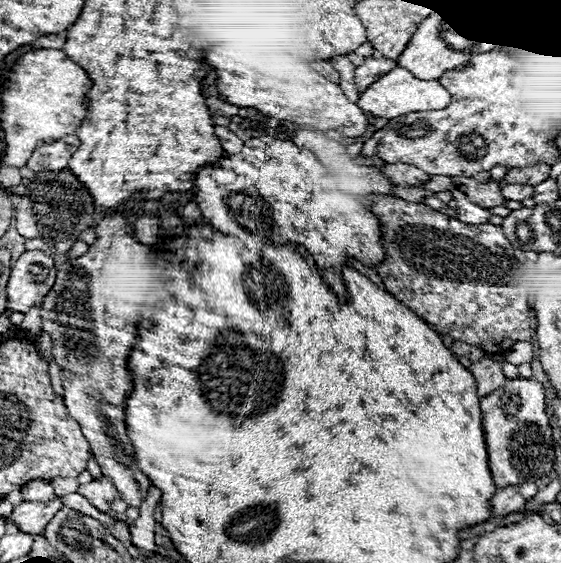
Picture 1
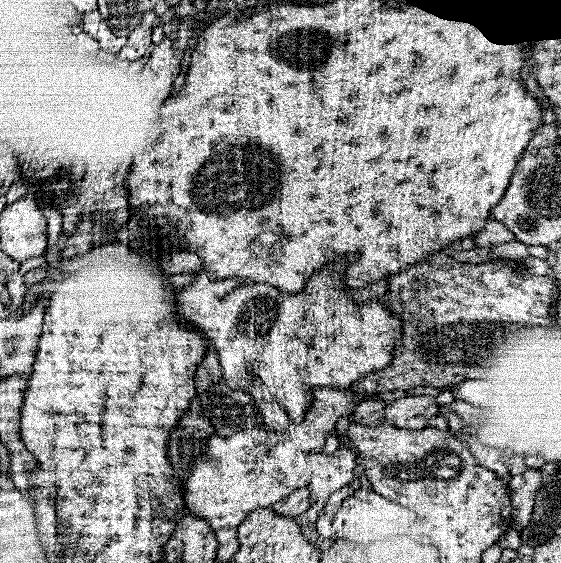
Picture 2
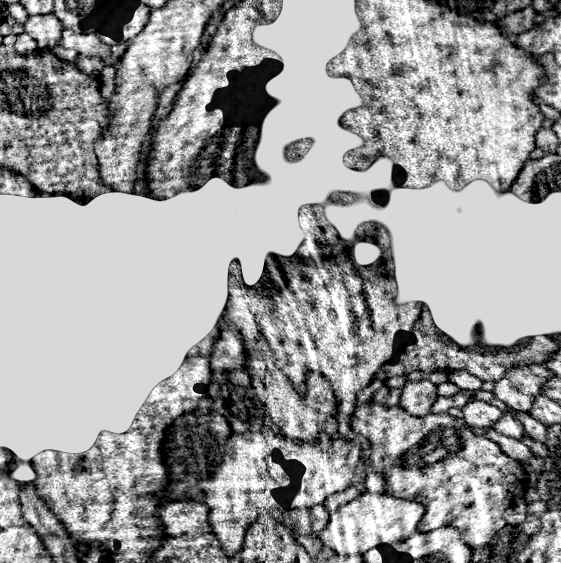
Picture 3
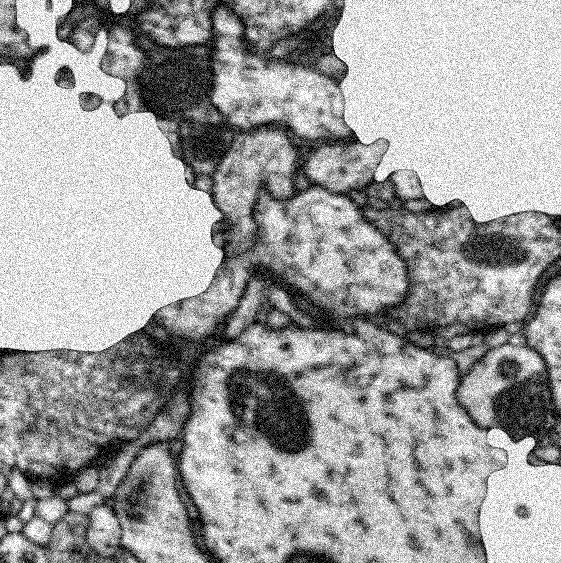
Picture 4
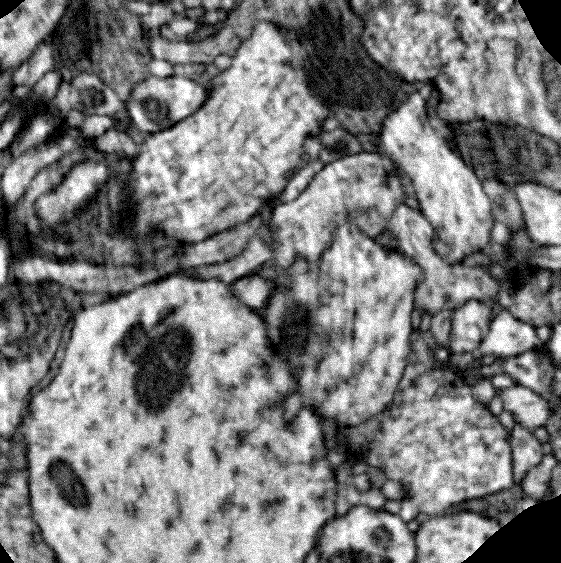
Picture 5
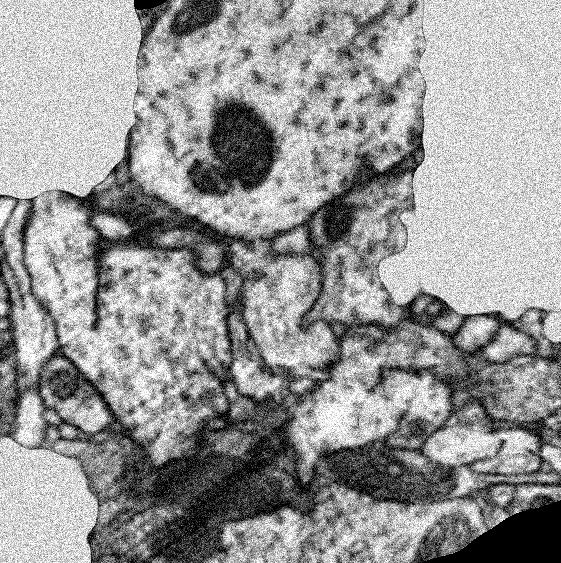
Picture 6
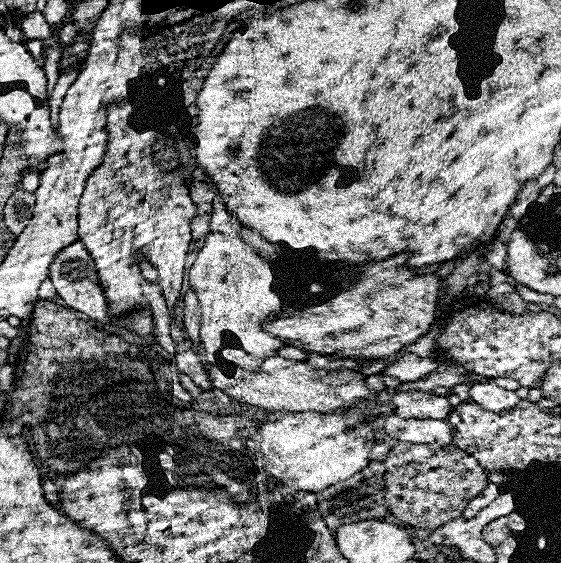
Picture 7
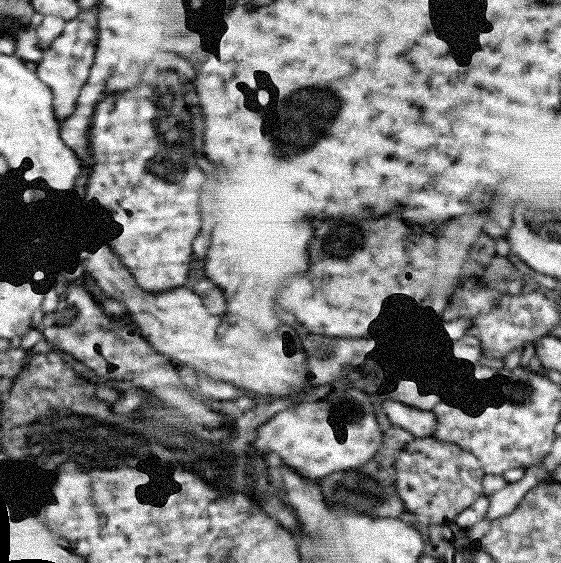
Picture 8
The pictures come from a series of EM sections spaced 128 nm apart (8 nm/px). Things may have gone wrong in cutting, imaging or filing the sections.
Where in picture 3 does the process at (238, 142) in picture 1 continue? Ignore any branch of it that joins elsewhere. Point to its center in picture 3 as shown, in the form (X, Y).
(230, 352)

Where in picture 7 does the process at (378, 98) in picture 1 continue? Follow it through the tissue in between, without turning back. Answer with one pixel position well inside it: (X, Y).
(375, 545)

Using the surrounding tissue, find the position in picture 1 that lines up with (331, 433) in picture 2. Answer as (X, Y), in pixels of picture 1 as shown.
(339, 151)

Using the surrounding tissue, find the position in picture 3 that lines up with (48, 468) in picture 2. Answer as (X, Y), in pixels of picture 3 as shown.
(47, 482)

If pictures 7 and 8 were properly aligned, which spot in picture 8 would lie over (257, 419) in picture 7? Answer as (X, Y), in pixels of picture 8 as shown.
(249, 411)

